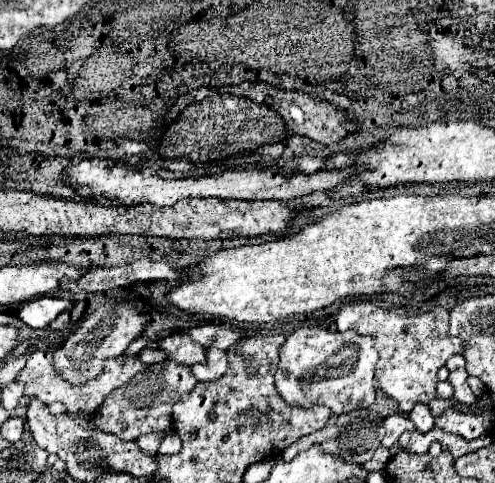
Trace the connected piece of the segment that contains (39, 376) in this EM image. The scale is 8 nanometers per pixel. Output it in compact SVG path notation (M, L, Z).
M48 348L48 350L36 350L32 352L32 356L28 358L26 366L20 370L20 374L16 376L16 380L20 380L24 384L24 396L30 400L30 398L38 398L42 400L44 404L52 404L52 402L62 402L66 408L68 408L68 414L74 414L74 412L80 412L84 416L90 416L94 414L94 410L98 408L98 404L102 404L102 400L118 386L126 384L134 374L142 372L146 366L134 356L130 360L120 360L120 358L114 358L114 360L106 360L104 362L104 370L98 378L86 382L86 384L70 384L66 380L62 380L54 368L52 368L52 352L54 348Z

